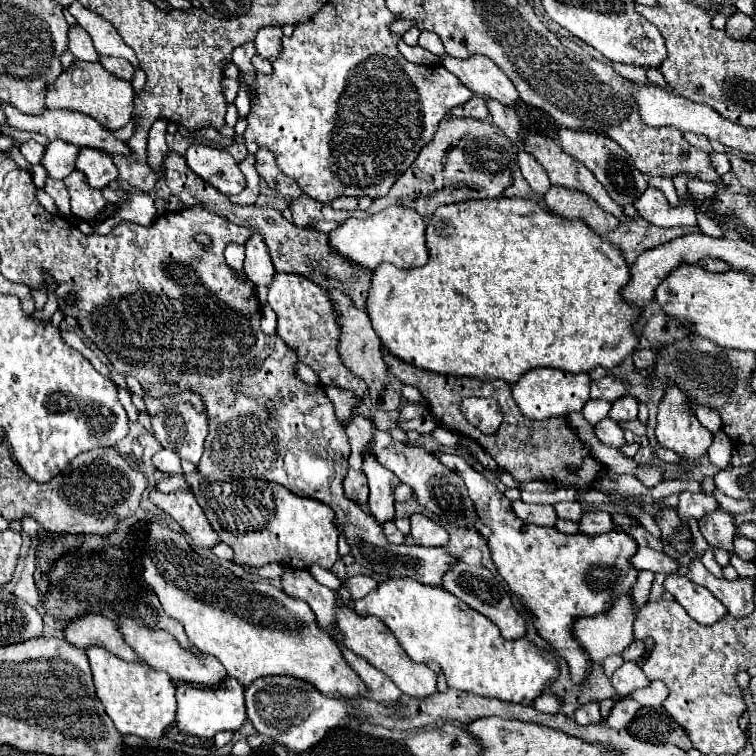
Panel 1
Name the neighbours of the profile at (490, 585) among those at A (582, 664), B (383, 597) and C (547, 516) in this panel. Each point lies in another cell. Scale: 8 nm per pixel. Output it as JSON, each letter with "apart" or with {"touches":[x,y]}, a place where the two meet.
{"A":{"touches":[506,585]},"B":{"touches":[482,614]},"C":"apart"}

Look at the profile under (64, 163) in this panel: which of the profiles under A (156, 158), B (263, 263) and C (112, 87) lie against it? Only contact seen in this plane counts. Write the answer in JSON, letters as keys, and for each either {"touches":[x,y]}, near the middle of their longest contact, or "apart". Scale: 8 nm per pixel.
{"A":"apart","B":"apart","C":"apart"}

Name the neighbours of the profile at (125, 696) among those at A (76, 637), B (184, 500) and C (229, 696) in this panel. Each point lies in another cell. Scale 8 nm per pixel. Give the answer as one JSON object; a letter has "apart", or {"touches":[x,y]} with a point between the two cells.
{"A":{"touches":[113,654]},"B":"apart","C":{"touches":[176,704]}}

